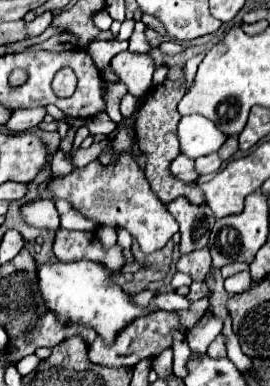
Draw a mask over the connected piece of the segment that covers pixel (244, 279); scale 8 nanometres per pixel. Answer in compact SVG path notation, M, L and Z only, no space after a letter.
M239 272L229 278L225 278L225 290L229 294L239 294L251 288L251 274L249 272Z

